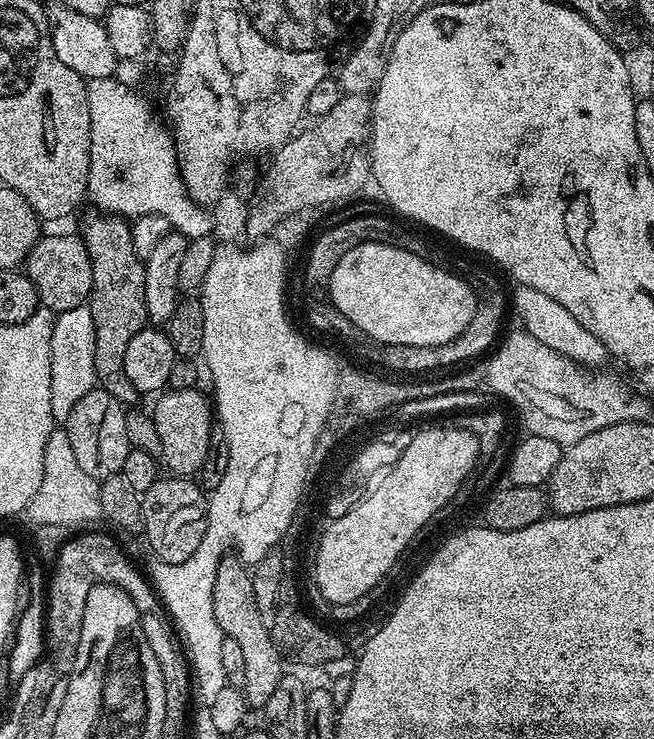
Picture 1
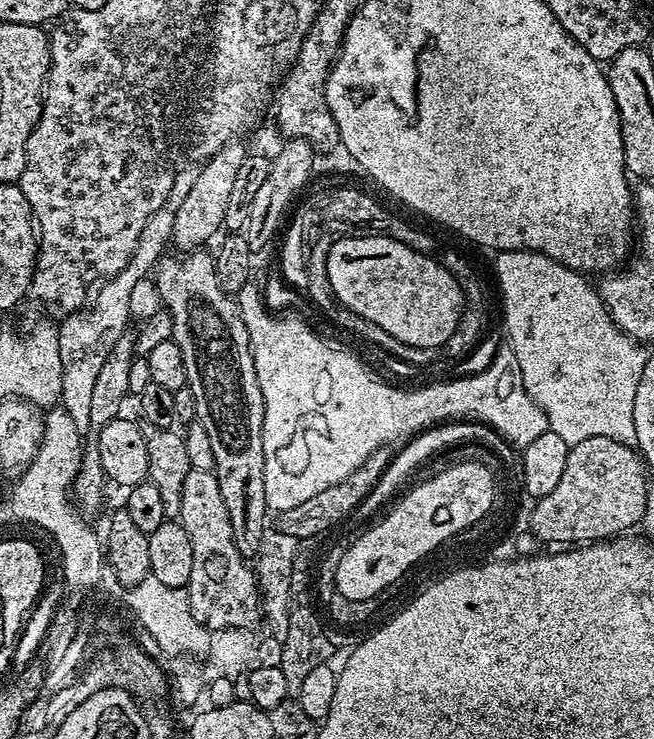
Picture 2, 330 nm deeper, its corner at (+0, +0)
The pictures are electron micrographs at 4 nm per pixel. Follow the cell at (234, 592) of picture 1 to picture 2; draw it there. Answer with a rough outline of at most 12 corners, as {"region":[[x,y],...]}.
{"region":[[208,250],[154,279],[236,545],[270,509],[264,403],[239,303]]}

